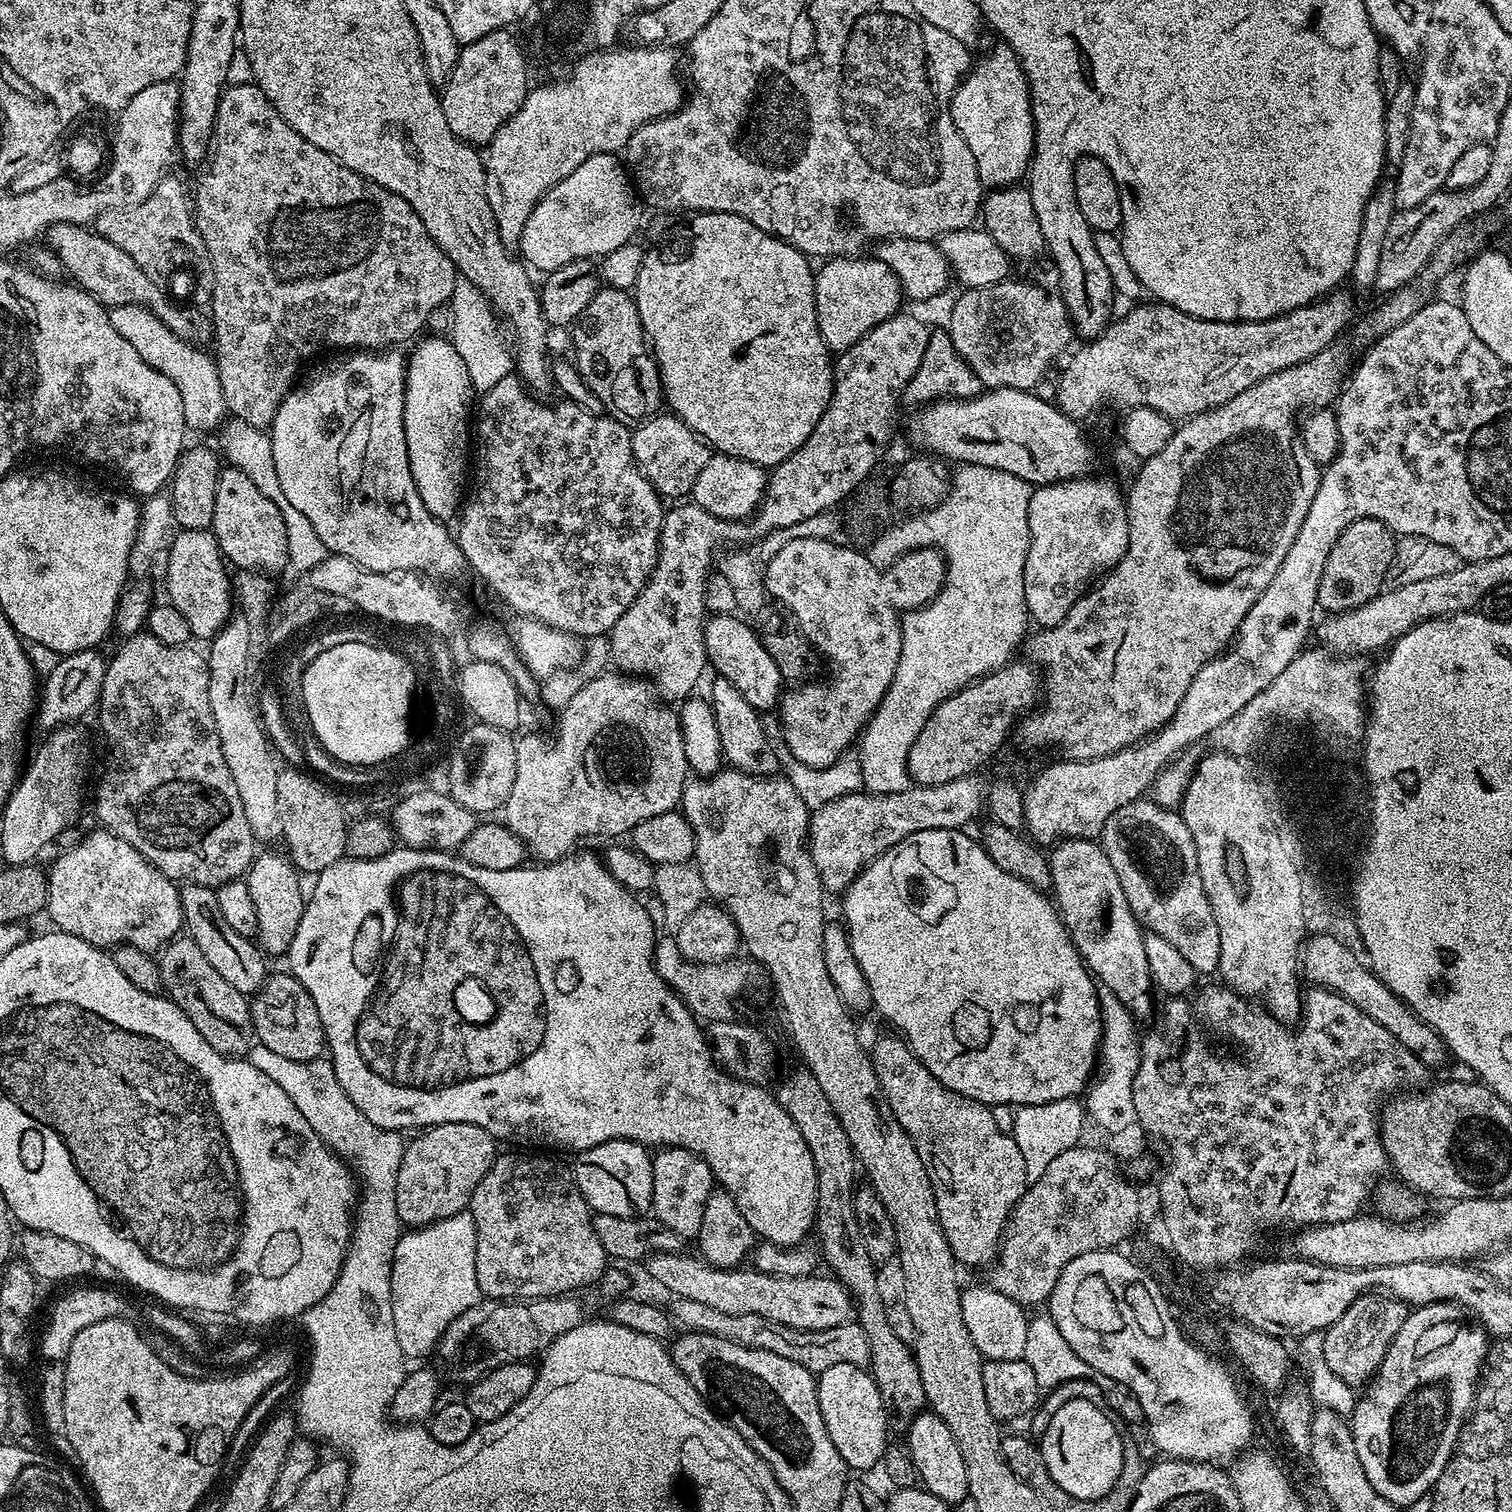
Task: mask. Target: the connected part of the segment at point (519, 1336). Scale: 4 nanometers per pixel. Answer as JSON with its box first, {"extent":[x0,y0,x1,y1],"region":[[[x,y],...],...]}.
{"extent":[438,1294,585,1386],"region":[[[569,1294],[523,1302],[485,1299],[450,1322],[440,1339],[438,1357],[450,1379],[472,1386],[499,1367],[531,1361],[531,1356],[539,1357],[559,1336],[585,1323],[584,1304],[580,1298]]]}

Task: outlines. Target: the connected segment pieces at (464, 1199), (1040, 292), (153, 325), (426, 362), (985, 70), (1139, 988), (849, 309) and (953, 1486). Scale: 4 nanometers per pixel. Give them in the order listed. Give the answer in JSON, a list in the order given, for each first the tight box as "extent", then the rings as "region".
[{"extent":[396,1122,498,1229],"region":[[[446,1122],[425,1128],[413,1140],[407,1141],[402,1154],[402,1166],[398,1166],[398,1186],[396,1187],[396,1205],[398,1218],[405,1229],[424,1228],[439,1220],[450,1218],[465,1211],[472,1203],[474,1190],[478,1182],[486,1178],[498,1155],[498,1141],[486,1129],[470,1122]]]},{"extent":[946,278,1074,389],"region":[[[1009,278],[985,288],[963,289],[964,293],[952,304],[952,313],[948,316],[946,331],[954,342],[954,348],[978,374],[985,389],[1022,388],[1035,389],[1036,383],[1048,372],[1052,359],[1071,342],[1074,337],[1072,317],[1068,314],[1066,302],[1055,291],[1039,288],[1036,284],[1023,284],[1020,280]]]},{"extent":[108,304,226,432],"region":[[[122,304],[111,309],[108,317],[114,330],[118,330],[118,334],[122,334],[122,338],[126,338],[126,342],[130,342],[138,354],[142,354],[147,364],[166,374],[166,378],[178,386],[178,394],[182,394],[184,423],[189,429],[197,428],[200,432],[208,432],[211,428],[216,430],[221,427],[226,416],[222,382],[218,378],[215,359],[209,353],[207,356],[203,347],[180,338],[142,304]]]},{"extent":[404,335,474,522],"region":[[[425,335],[419,341],[421,344],[412,353],[409,351],[406,356],[404,374],[406,450],[410,474],[418,486],[422,506],[426,506],[426,510],[430,510],[434,518],[448,522],[455,512],[457,515],[461,511],[462,501],[470,484],[468,440],[470,444],[474,389],[470,382],[470,374],[466,374],[466,362],[458,358],[458,350],[452,345],[451,339],[427,336]]]},{"extent":[947,50,1036,189],"region":[[[1010,50],[1004,52],[988,52],[984,57],[977,59],[968,69],[967,76],[950,97],[947,105],[952,116],[954,126],[958,126],[958,134],[970,146],[970,154],[974,154],[980,183],[985,189],[1011,188],[1019,185],[1024,175],[1029,175],[1029,164],[1036,151],[1036,127],[1032,117],[1032,95],[1028,92],[1028,77],[1020,66],[1016,55]]]},{"extent":[1048,837,1150,1014],"region":[[[1087,837],[1063,840],[1055,848],[1048,859],[1053,887],[1058,892],[1056,900],[1085,965],[1125,1007],[1136,1014],[1146,1011],[1150,998],[1145,994],[1149,959],[1146,958],[1144,930],[1130,910],[1113,863],[1101,845]]]},{"extent":[815,254,906,353],"region":[[[857,254],[828,258],[821,264],[824,265],[815,273],[816,317],[818,330],[833,353],[845,352],[858,338],[874,330],[874,326],[901,311],[900,303],[906,300],[904,286],[884,260],[867,260],[863,254]]]},{"extent":[906,1410,967,1506],"region":[[[923,1410],[911,1420],[906,1437],[906,1451],[916,1467],[916,1475],[923,1488],[949,1506],[967,1501],[966,1462],[962,1458],[962,1450],[958,1450],[958,1442],[954,1442],[954,1434],[950,1434],[950,1426],[946,1426],[936,1412]]]}]

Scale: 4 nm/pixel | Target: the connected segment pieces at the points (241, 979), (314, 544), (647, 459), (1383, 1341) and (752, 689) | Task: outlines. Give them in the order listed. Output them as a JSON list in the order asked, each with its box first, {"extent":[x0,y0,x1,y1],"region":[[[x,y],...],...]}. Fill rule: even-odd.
[{"extent":[180,883,266,994],"region":[[[185,883],[180,888],[180,905],[184,915],[184,928],[187,935],[191,936],[198,950],[206,954],[210,966],[234,986],[234,990],[245,994],[255,994],[260,991],[266,979],[264,972],[264,960],[266,956],[258,947],[255,939],[236,933],[226,922],[222,909],[218,907],[218,898],[215,888],[207,888],[201,884]]]},{"extent":[218,420,330,574],"region":[[[237,420],[227,421],[219,431],[220,444],[218,443],[221,455],[225,461],[234,468],[242,470],[254,481],[254,486],[262,491],[266,498],[270,498],[278,510],[282,510],[282,522],[286,522],[286,550],[288,551],[289,565],[296,572],[303,574],[311,572],[314,566],[318,566],[327,558],[330,553],[328,547],[318,538],[318,533],[314,531],[314,526],[310,526],[310,518],[306,514],[301,514],[292,505],[283,493],[282,485],[279,483],[278,472],[274,465],[272,437],[269,433],[260,431]],[[230,422],[230,423],[229,423]]]},{"extent":[632,414,714,498],"region":[[[657,414],[651,418],[645,419],[639,425],[640,429],[632,432],[632,453],[635,454],[636,464],[639,465],[644,472],[644,476],[656,488],[661,497],[680,496],[676,498],[684,498],[689,495],[694,486],[694,482],[698,482],[698,474],[702,474],[702,466],[706,466],[708,459],[714,455],[713,449],[709,447],[705,441],[696,435],[695,430],[684,420],[675,414]]]},{"extent":[1326,1291,1409,1385],"region":[[[1371,1291],[1357,1298],[1349,1309],[1326,1329],[1326,1357],[1330,1370],[1348,1385],[1367,1385],[1380,1369],[1386,1350],[1391,1346],[1409,1311],[1409,1305],[1403,1300],[1396,1300],[1392,1295],[1381,1294],[1379,1291]]]},{"extent":[704,615,782,710],"region":[[[713,615],[704,626],[704,645],[708,651],[709,665],[719,675],[725,676],[757,710],[775,709],[782,696],[780,667],[768,652],[767,643],[756,637],[747,619],[739,615]]]}]

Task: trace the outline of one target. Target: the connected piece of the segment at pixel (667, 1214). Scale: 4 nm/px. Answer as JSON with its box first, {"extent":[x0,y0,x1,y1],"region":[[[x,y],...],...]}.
{"extent":[652,1148,714,1238],"region":[[[660,1148],[653,1155],[654,1194],[652,1212],[655,1219],[661,1220],[674,1234],[682,1238],[699,1237],[702,1230],[702,1213],[706,1202],[714,1190],[714,1177],[710,1166],[698,1154],[685,1148]]]}

